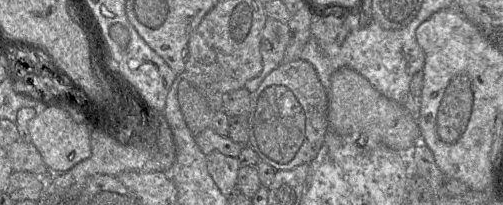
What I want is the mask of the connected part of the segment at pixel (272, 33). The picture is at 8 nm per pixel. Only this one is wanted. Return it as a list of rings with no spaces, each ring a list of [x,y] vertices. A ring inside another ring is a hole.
[[[267,17],[260,41],[262,71],[257,77],[246,82],[245,89],[250,93],[255,92],[264,78],[283,63],[284,53],[288,44],[288,23],[282,23]]]

